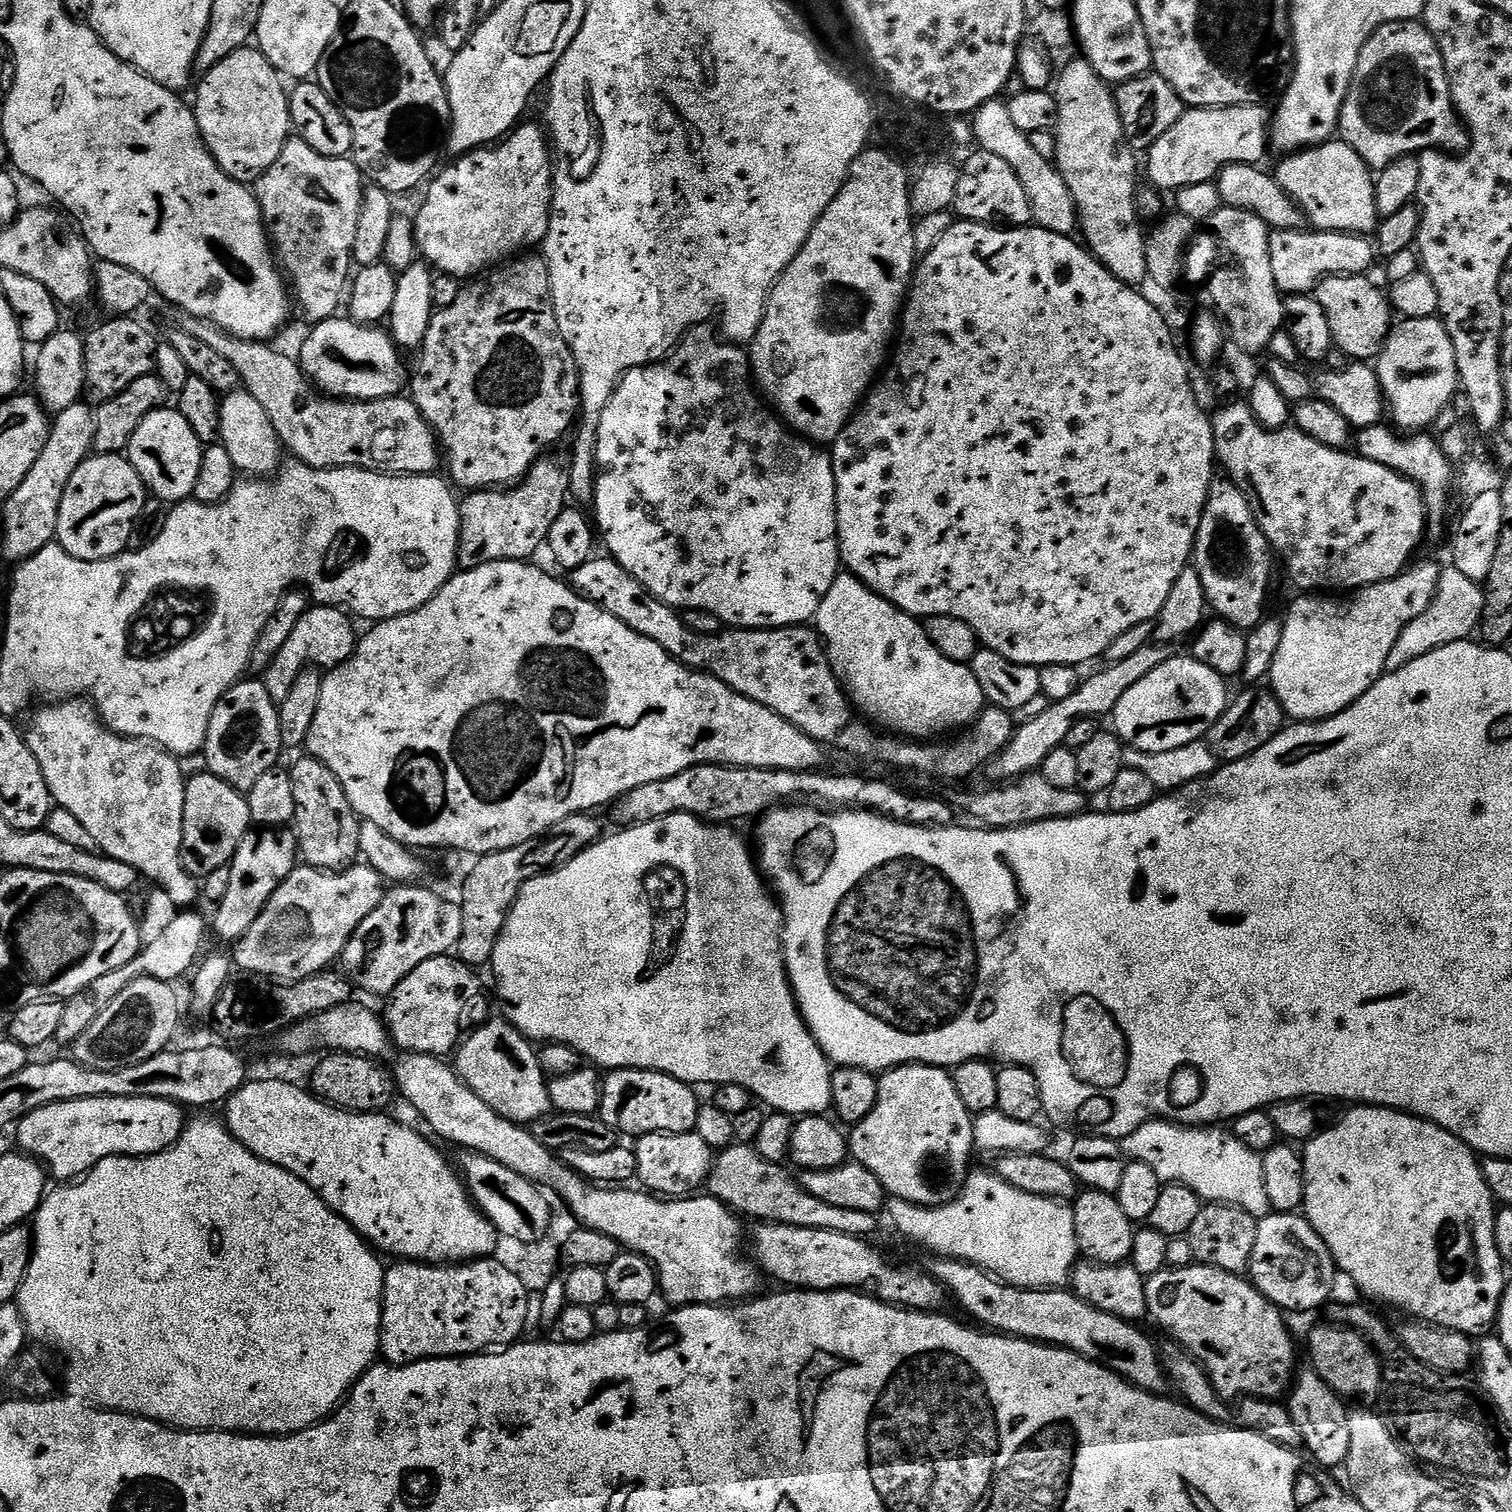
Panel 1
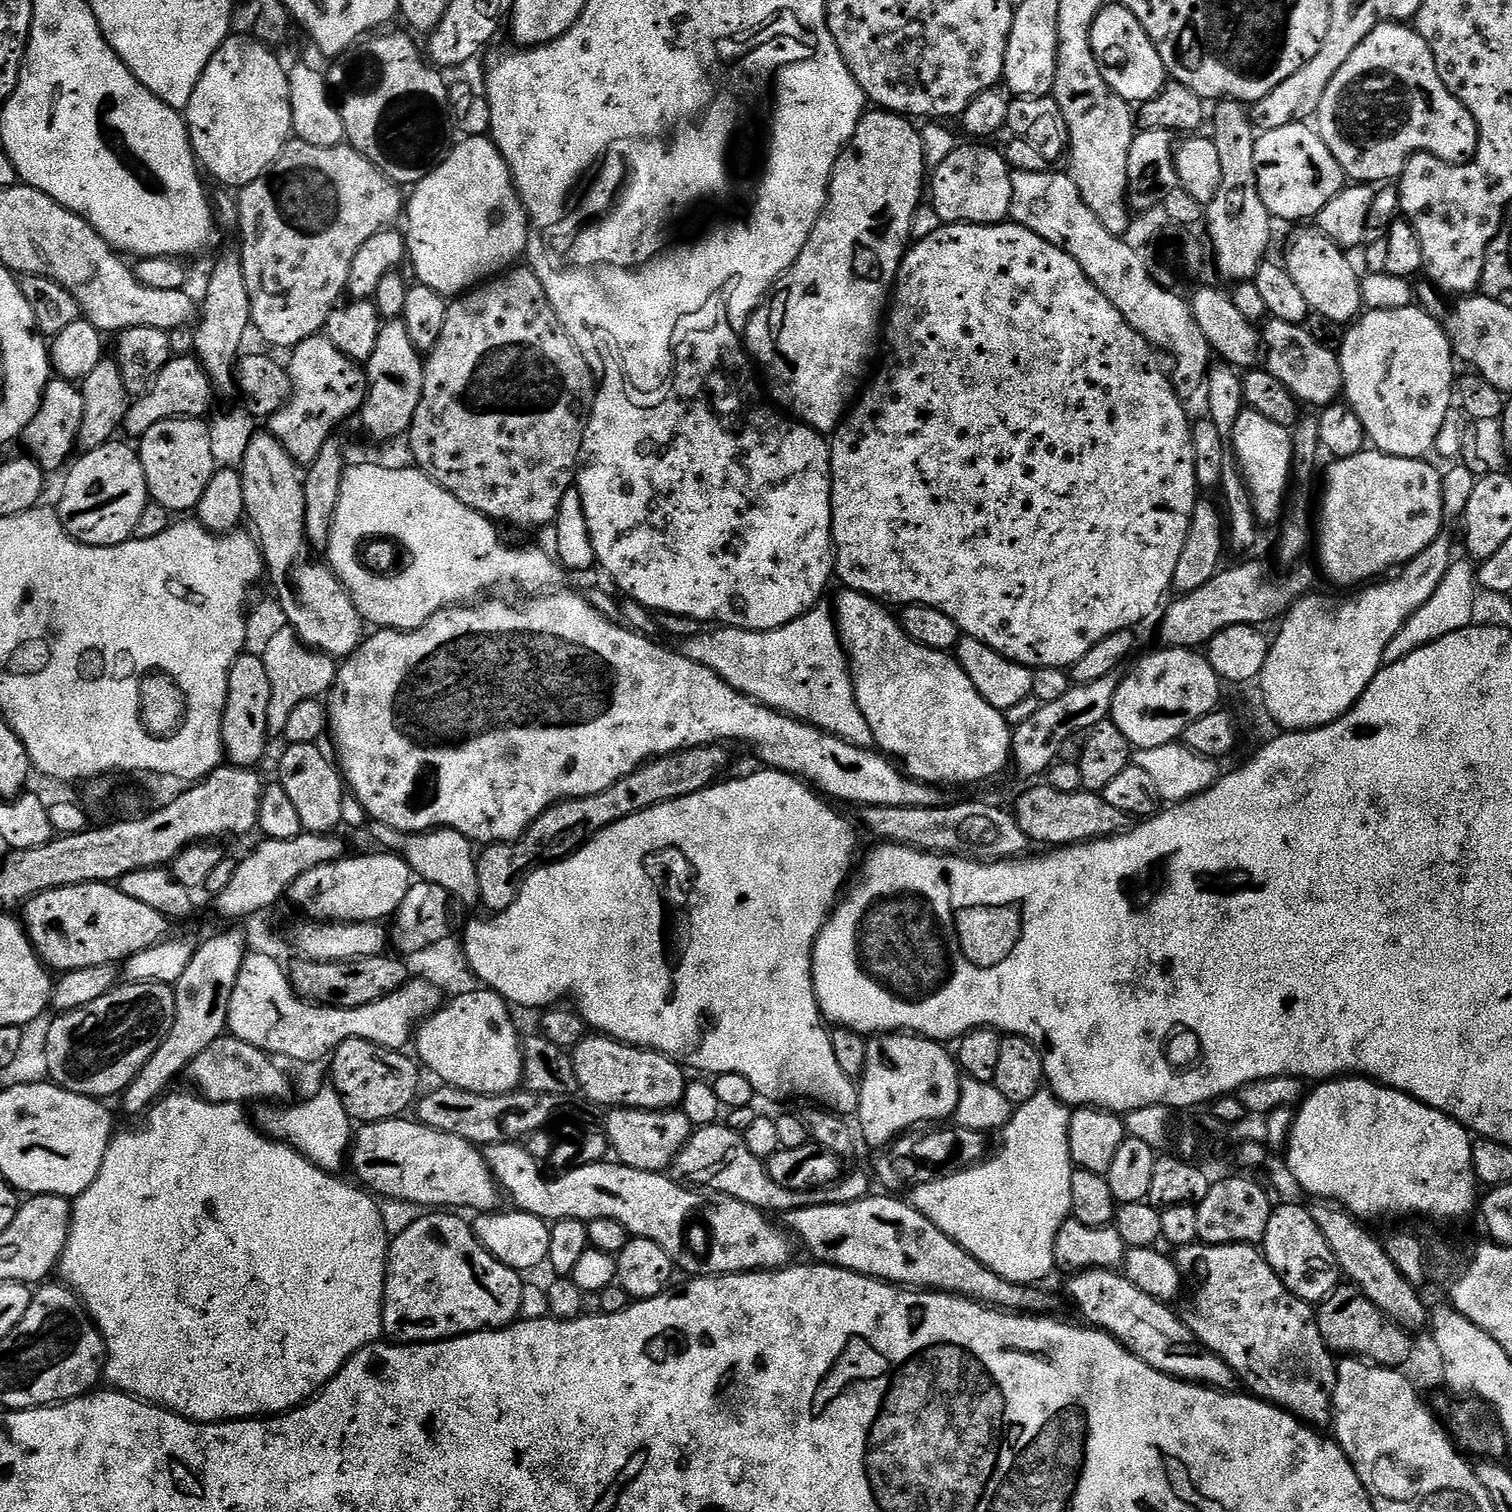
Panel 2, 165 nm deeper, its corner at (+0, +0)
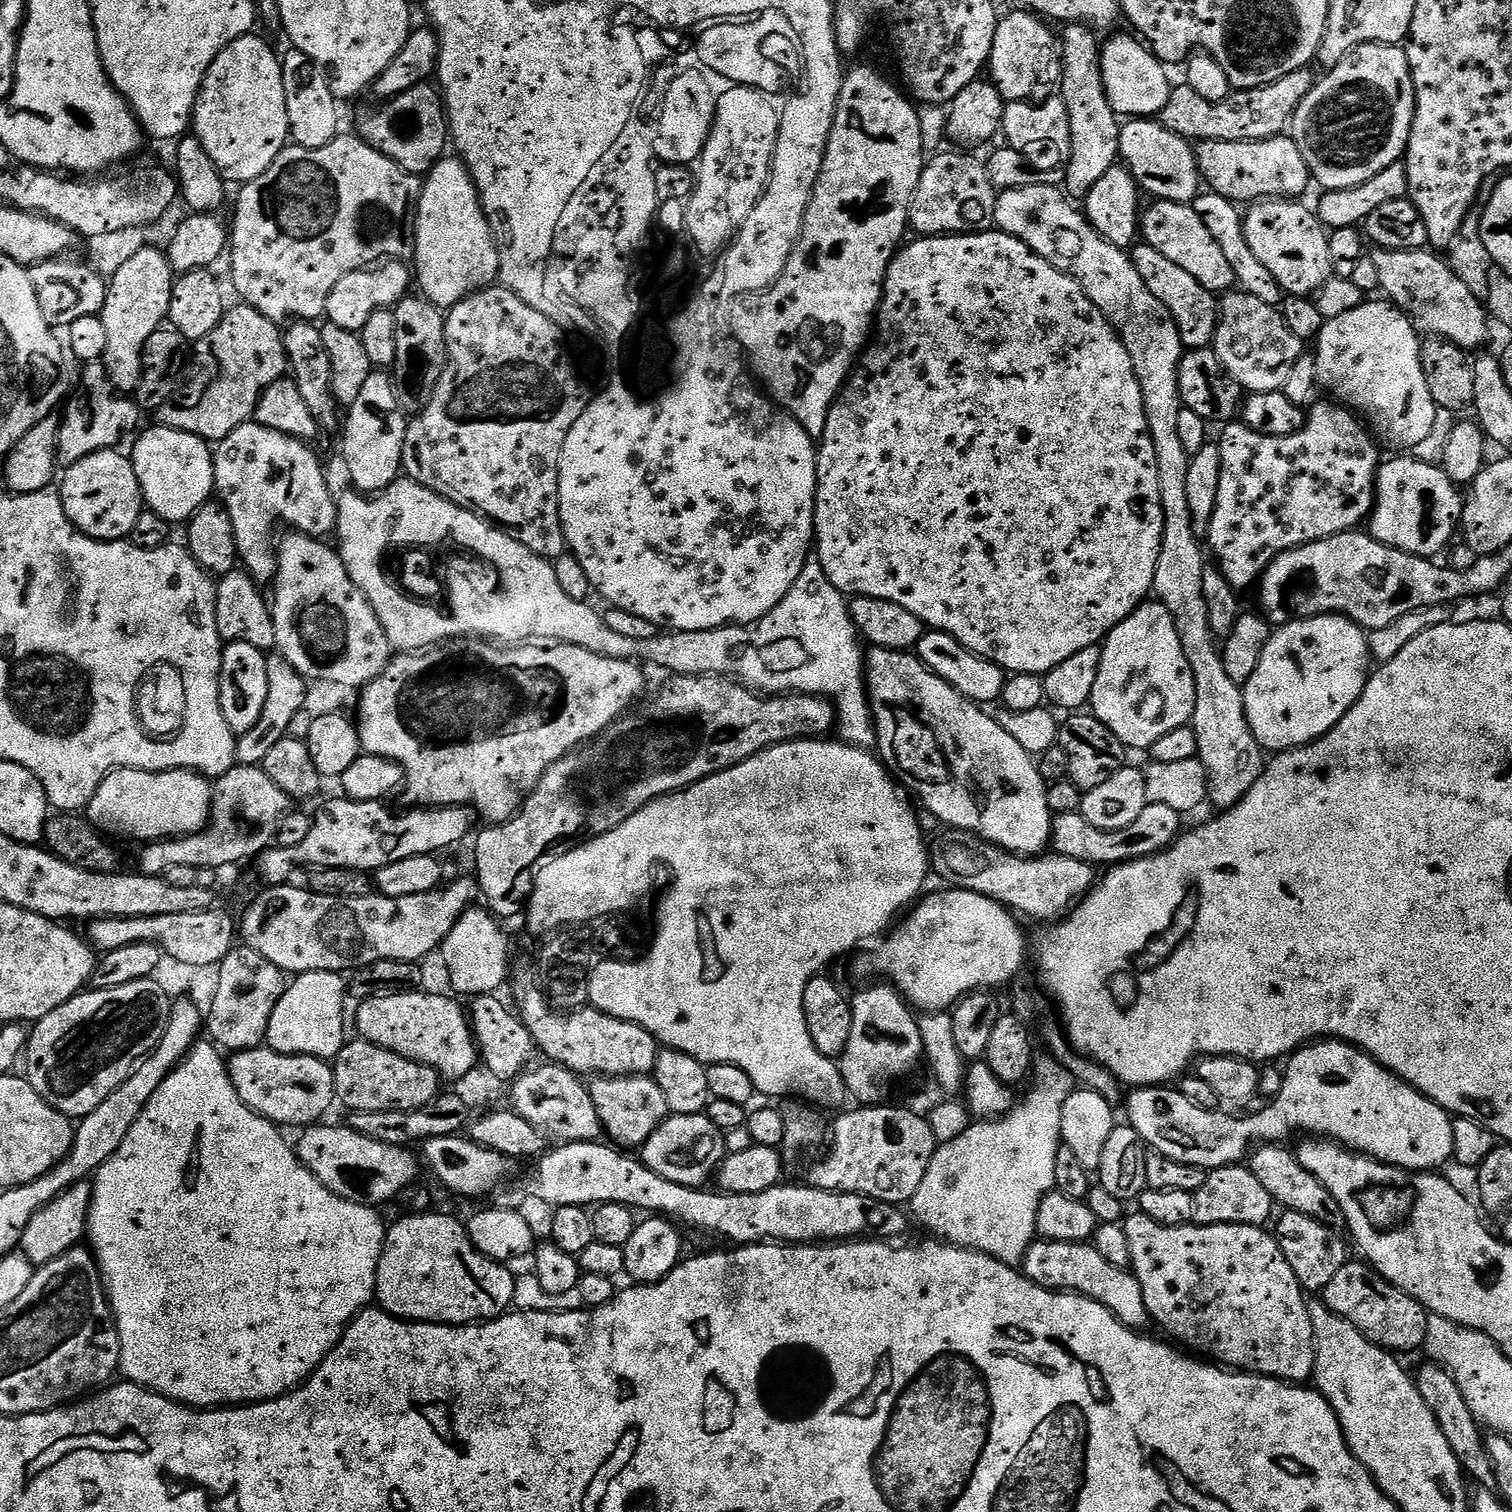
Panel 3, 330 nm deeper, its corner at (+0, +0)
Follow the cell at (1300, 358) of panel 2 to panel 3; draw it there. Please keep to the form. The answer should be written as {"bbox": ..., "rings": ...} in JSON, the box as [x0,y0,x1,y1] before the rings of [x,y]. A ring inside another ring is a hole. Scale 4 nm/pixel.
{"bbox":[1214,290,1306,393],"rings":[[[1243,290],[1227,293],[1219,301],[1218,311],[1220,320],[1216,323],[1214,351],[1222,366],[1226,366],[1226,370],[1230,370],[1230,374],[1240,383],[1241,388],[1249,393],[1281,391],[1290,378],[1296,360],[1306,352],[1305,345],[1291,332],[1290,326],[1284,321],[1283,311],[1279,307],[1261,302]]]}

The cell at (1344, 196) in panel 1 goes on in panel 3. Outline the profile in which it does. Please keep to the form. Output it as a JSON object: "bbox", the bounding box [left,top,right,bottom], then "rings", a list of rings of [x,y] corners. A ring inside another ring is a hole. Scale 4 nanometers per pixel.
{"bbox":[1196,134,1310,202],"rings":[[[1281,134],[1269,140],[1251,140],[1231,144],[1225,140],[1205,140],[1196,148],[1196,161],[1200,163],[1200,174],[1210,183],[1211,191],[1237,202],[1259,202],[1265,198],[1300,198],[1310,185],[1309,157],[1295,139]]]}

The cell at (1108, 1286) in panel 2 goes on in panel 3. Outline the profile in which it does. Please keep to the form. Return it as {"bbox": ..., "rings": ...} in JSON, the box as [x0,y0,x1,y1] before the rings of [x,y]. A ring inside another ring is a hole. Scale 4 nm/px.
{"bbox":[1022,1238,1150,1330],"rings":[[[1039,1238],[1032,1241],[1024,1259],[1022,1261],[1022,1271],[1024,1275],[1043,1288],[1050,1288],[1054,1292],[1079,1292],[1081,1296],[1086,1296],[1099,1304],[1105,1306],[1114,1313],[1127,1328],[1144,1330],[1150,1324],[1150,1317],[1146,1310],[1146,1302],[1142,1298],[1142,1286],[1138,1278],[1128,1268],[1119,1268],[1099,1253],[1095,1243],[1085,1242],[1054,1242],[1053,1240],[1041,1240]]]}

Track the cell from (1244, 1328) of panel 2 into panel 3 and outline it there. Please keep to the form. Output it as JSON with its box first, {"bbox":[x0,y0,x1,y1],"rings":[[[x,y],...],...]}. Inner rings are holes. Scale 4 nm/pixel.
{"bbox":[1122,1212,1316,1386],"rings":[[[1133,1212],[1133,1216],[1125,1215],[1122,1220],[1132,1258],[1130,1271],[1142,1286],[1146,1310],[1155,1323],[1157,1320],[1166,1331],[1173,1332],[1181,1345],[1189,1344],[1197,1348],[1192,1349],[1197,1353],[1205,1352],[1200,1354],[1225,1369],[1275,1376],[1301,1386],[1315,1377],[1316,1343],[1310,1304],[1304,1301],[1306,1290],[1290,1270],[1290,1262],[1286,1262],[1286,1254],[1282,1254],[1271,1231],[1245,1224],[1206,1226],[1195,1222],[1164,1228],[1162,1222],[1154,1222],[1143,1212]]]}

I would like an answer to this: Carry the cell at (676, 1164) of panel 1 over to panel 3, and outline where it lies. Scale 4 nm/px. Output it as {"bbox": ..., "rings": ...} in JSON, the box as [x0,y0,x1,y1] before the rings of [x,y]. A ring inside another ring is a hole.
{"bbox":[588,1075,670,1150],"rings":[[[651,1075],[598,1076],[588,1084],[588,1089],[598,1110],[603,1135],[624,1150],[643,1149],[644,1143],[670,1115],[666,1094],[662,1094],[662,1086]]]}

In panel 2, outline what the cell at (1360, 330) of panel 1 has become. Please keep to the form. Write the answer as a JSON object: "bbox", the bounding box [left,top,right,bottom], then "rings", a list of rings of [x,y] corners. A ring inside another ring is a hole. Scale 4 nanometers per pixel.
{"bbox":[1282,226,1364,326],"rings":[[[1312,226],[1301,228],[1304,229],[1293,234],[1292,245],[1284,252],[1284,257],[1282,257],[1284,269],[1290,274],[1290,278],[1294,278],[1298,291],[1302,293],[1302,298],[1306,298],[1308,307],[1313,313],[1330,318],[1331,321],[1343,326],[1351,325],[1361,315],[1364,308],[1364,299],[1360,297],[1361,273],[1356,273],[1355,266],[1348,261],[1349,253],[1338,247],[1329,236],[1325,236],[1323,232]]]}

